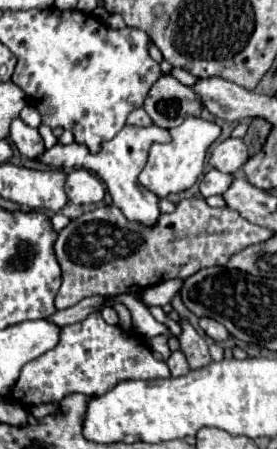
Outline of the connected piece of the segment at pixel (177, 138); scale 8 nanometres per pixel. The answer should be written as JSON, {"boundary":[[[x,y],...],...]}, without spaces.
{"boundary":[[[188,117],[180,127],[170,129],[170,137],[172,137],[170,143],[154,143],[150,147],[148,163],[138,175],[138,181],[148,191],[156,193],[160,199],[170,193],[180,193],[180,191],[190,189],[202,175],[206,151],[220,137],[220,133],[222,129],[212,121],[206,121],[202,117]]]}

